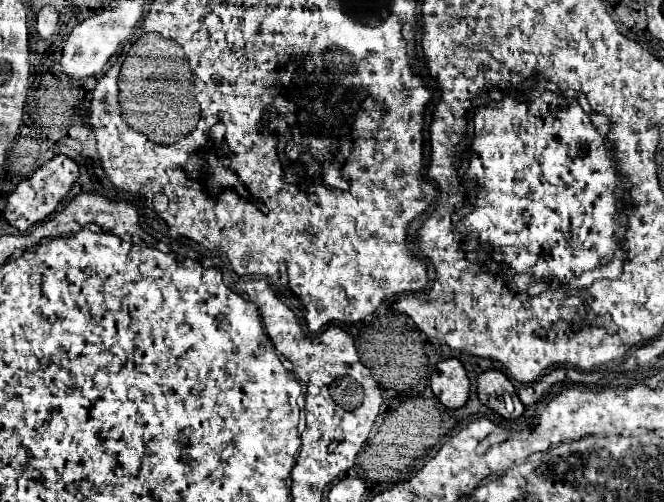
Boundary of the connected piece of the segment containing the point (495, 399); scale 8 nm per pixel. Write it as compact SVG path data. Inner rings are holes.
M489 369L489 371L483 371L479 377L477 377L477 395L479 395L479 401L487 407L491 407L493 411L497 411L501 417L505 419L517 419L521 413L523 413L523 403L517 399L517 393L515 393L515 387L511 385L511 381L501 373L501 371L495 371L495 369ZM503 391L509 391L511 397L513 397L513 403L515 403L515 411L509 413L505 409L505 403L503 403Z

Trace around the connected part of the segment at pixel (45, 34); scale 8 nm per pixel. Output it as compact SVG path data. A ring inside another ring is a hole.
M43 7L37 13L37 25L35 27L37 27L37 35L41 39L49 39L57 27L57 11L53 7Z

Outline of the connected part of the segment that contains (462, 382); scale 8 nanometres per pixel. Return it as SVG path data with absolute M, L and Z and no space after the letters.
M459 359L437 363L431 375L431 389L447 409L459 409L469 397L469 379Z

